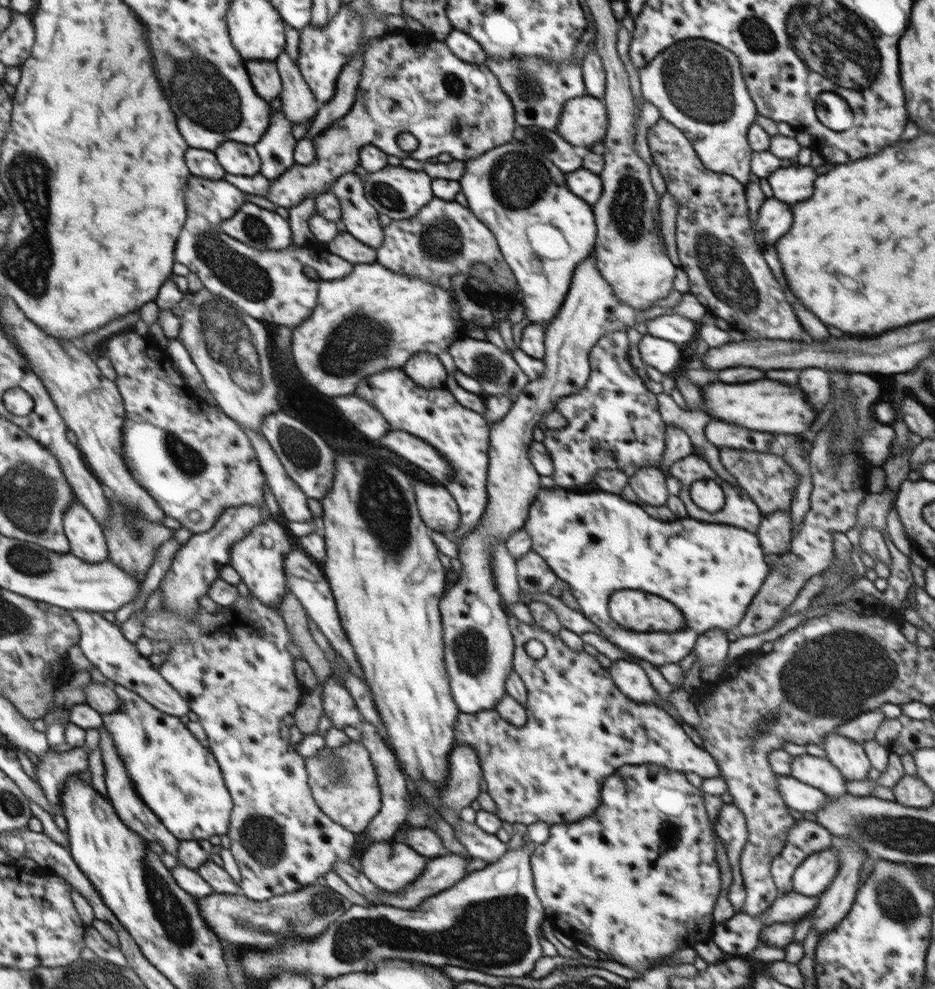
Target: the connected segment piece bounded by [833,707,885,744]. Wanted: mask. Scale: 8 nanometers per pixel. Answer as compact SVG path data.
M879 707L877 710L870 710L859 714L856 718L844 724L837 724L833 732L863 744L875 738L876 731L884 718Z

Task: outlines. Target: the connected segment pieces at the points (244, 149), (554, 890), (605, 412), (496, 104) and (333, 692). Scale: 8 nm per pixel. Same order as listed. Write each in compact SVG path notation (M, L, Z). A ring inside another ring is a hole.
M224 142L220 150L214 150L218 162L225 172L236 176L254 176L261 170L261 160L254 150L255 146L240 144L240 142Z
M651 762L621 766L603 782L601 803L593 816L578 820L576 823L552 825L548 840L533 850L531 869L534 886L544 907L546 918L567 937L575 938L578 942L584 942L596 948L604 959L619 962L642 973L650 969L650 964L654 960L668 958L677 950L692 948L698 942L707 942L712 938L715 928L713 910L722 890L720 866L716 860L714 829L715 825L710 823L705 809L703 795L698 791L698 787L688 782L684 773Z
M626 331L606 333L592 347L589 354L591 376L583 389L570 396L561 398L555 404L555 410L566 418L567 425L561 429L550 429L543 426L545 433L544 446L548 449L554 465L551 476L558 488L576 490L580 484L588 484L594 475L602 469L620 469L625 466L636 467L659 466L659 460L665 449L665 432L667 423L662 421L656 395L652 393L642 378L634 371L629 361L629 340Z
M409 28L401 32L387 33L385 36L375 38L367 44L362 67L361 82L359 83L356 101L352 109L342 118L339 118L328 130L324 130L313 144L315 146L315 159L307 165L294 163L286 172L271 181L268 189L268 200L277 206L291 207L300 205L306 197L318 197L327 192L327 186L343 174L354 173L360 162L360 149L372 145L387 155L398 158L414 158L414 160L428 161L442 152L450 154L456 160L470 160L478 158L481 154L514 141L513 133L517 126L515 121L515 108L508 95L502 91L500 82L482 64L468 64L462 62L451 50L445 41L436 40L431 35L412 31ZM408 80L416 86L414 98L402 98L394 108L394 82ZM400 134L414 134L418 146L414 152L402 152L396 144L396 137Z
M334 679L322 683L323 714L331 721L334 728L343 730L345 726L359 728L363 716L360 714L348 690Z

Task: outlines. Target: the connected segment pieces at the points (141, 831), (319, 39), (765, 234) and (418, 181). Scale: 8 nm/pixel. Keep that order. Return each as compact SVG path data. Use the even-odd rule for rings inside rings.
M101 726L98 728L101 732L99 748L102 752L102 758L104 763L104 782L106 784L109 797L112 798L112 804L115 807L115 811L124 824L127 824L128 828L132 828L132 831L140 835L142 838L148 839L150 842L158 842L162 846L165 852L172 854L174 858L179 858L179 840L172 835L161 823L160 819L148 808L148 805L138 796L138 793L133 787L132 781L124 768L123 760L115 751L115 744L109 732Z
M341 3L340 10L328 24L324 26L309 24L300 30L298 68L320 106L332 101L340 72L350 62L352 55L359 51L362 17L362 14Z
M766 197L757 219L757 228L761 231L761 240L765 246L775 244L778 238L786 234L786 230L790 230L790 226L792 226L790 206L773 197Z
M386 165L382 170L368 173L364 183L365 198L379 214L386 214L393 220L406 220L413 217L432 201L430 176L424 172L408 170L402 166Z

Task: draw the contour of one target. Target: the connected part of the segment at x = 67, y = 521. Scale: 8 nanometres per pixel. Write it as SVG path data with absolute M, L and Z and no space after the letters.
M76 497L71 506L64 516L64 532L70 542L70 553L92 564L108 560L110 551L102 524Z

